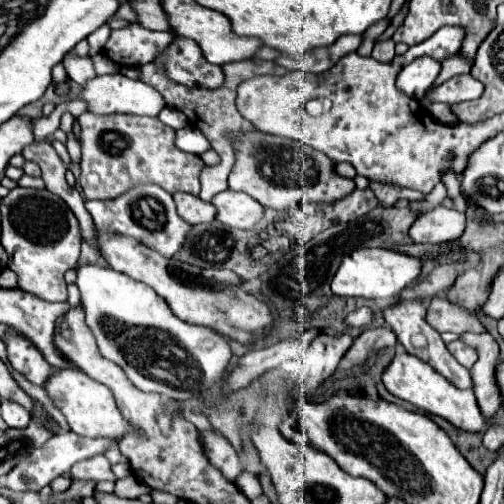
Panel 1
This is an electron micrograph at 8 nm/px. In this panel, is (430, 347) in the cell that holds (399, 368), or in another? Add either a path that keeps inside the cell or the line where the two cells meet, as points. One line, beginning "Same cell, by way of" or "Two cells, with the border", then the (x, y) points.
Two cells, with the border (401, 350), (417, 356), (423, 362), (427, 362), (429, 366), (432, 366), (439, 374), (442, 374), (449, 382), (454, 383), (461, 390), (473, 390)

